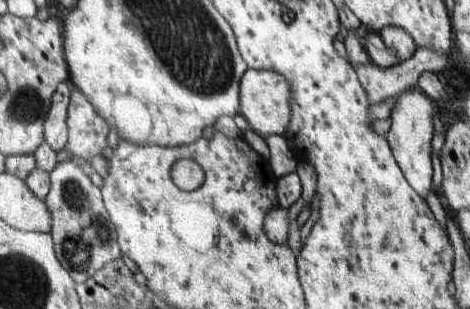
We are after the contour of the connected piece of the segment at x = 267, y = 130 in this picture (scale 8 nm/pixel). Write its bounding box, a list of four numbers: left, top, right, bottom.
[242,69,294,138]

